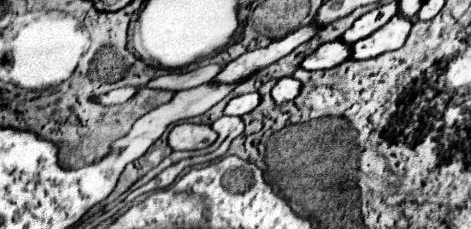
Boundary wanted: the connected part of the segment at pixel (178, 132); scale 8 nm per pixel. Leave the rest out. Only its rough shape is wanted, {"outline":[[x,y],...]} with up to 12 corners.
{"outline":[[176,125],[168,135],[174,151],[204,149],[216,141],[208,125]]}

